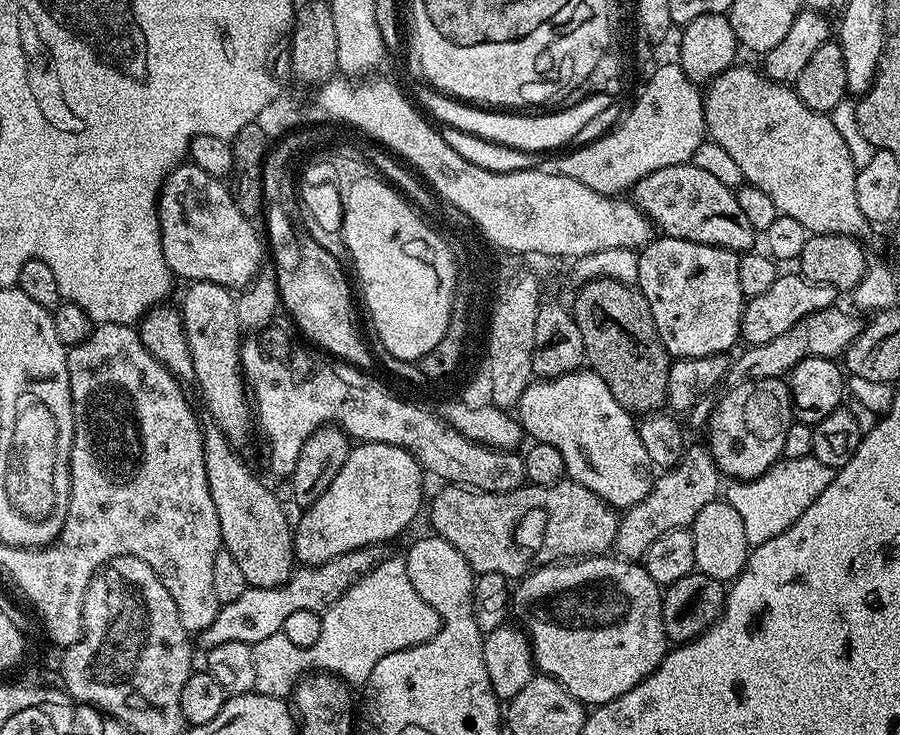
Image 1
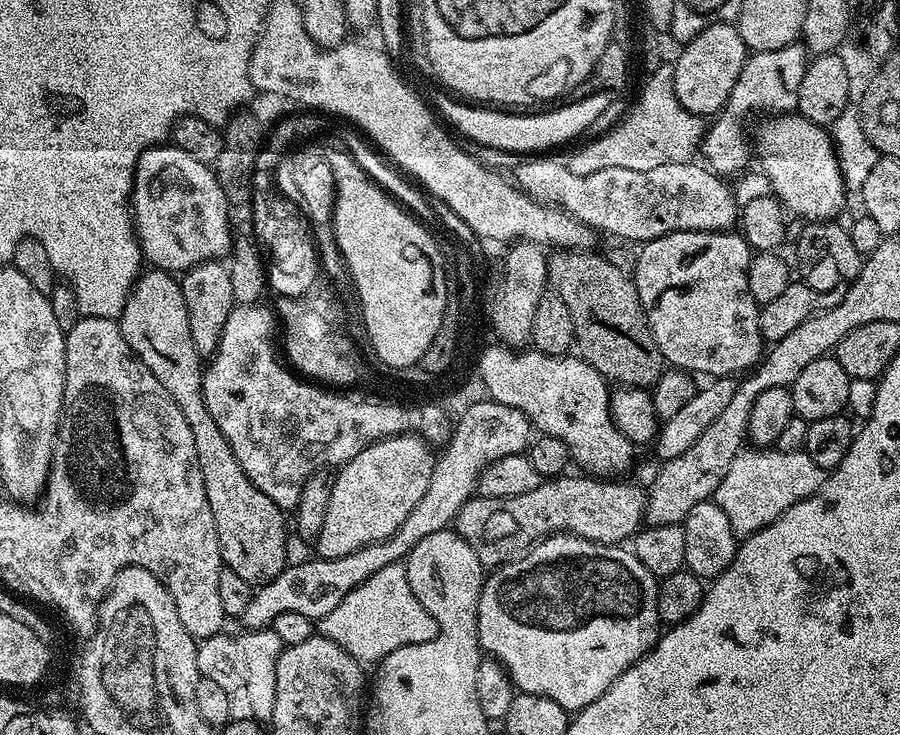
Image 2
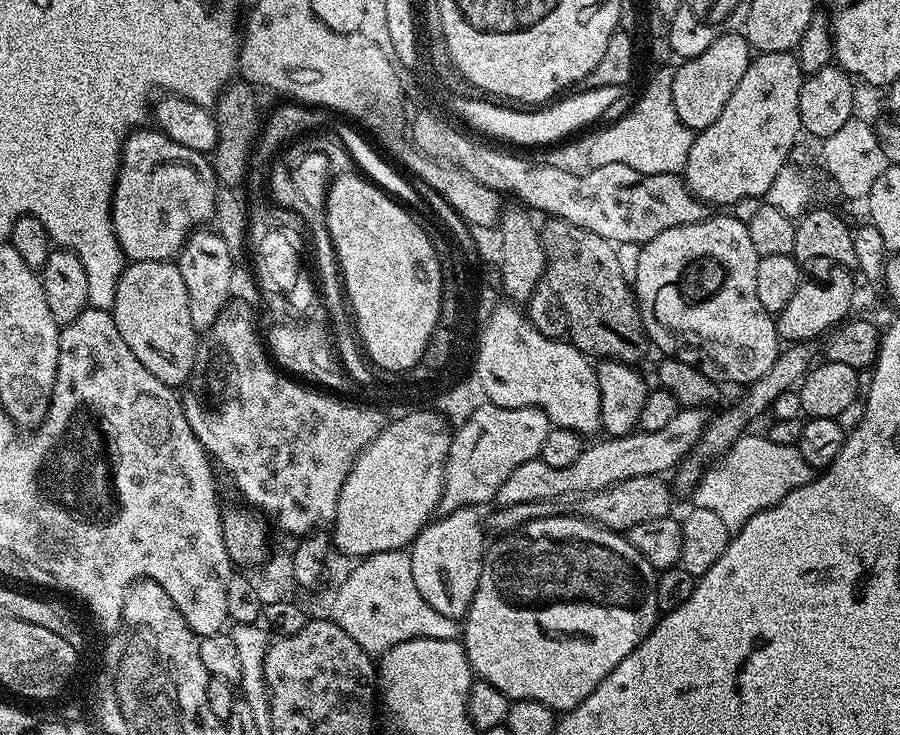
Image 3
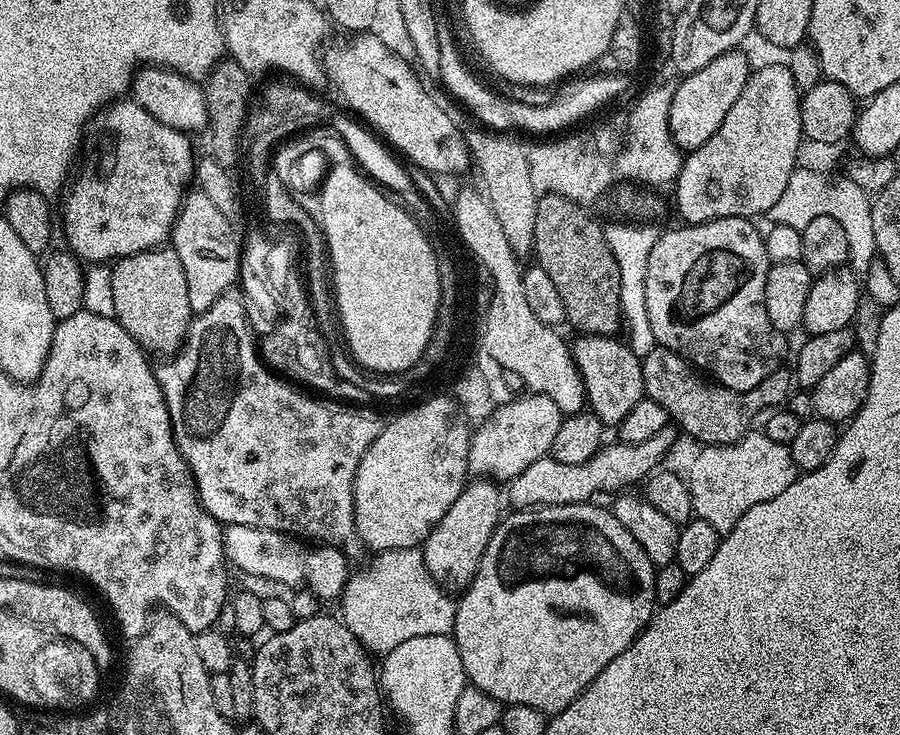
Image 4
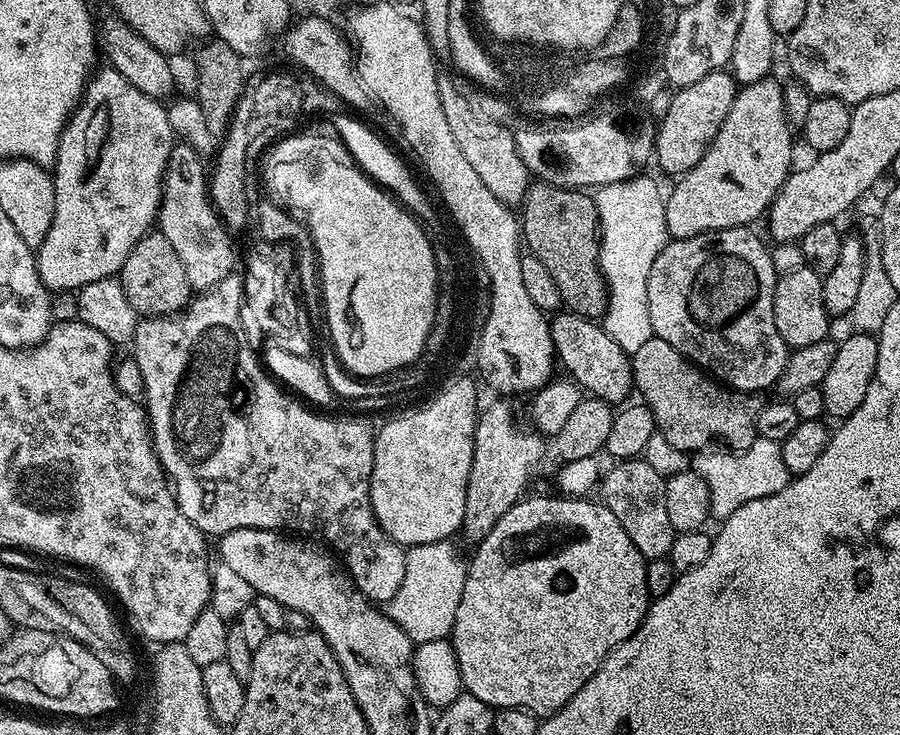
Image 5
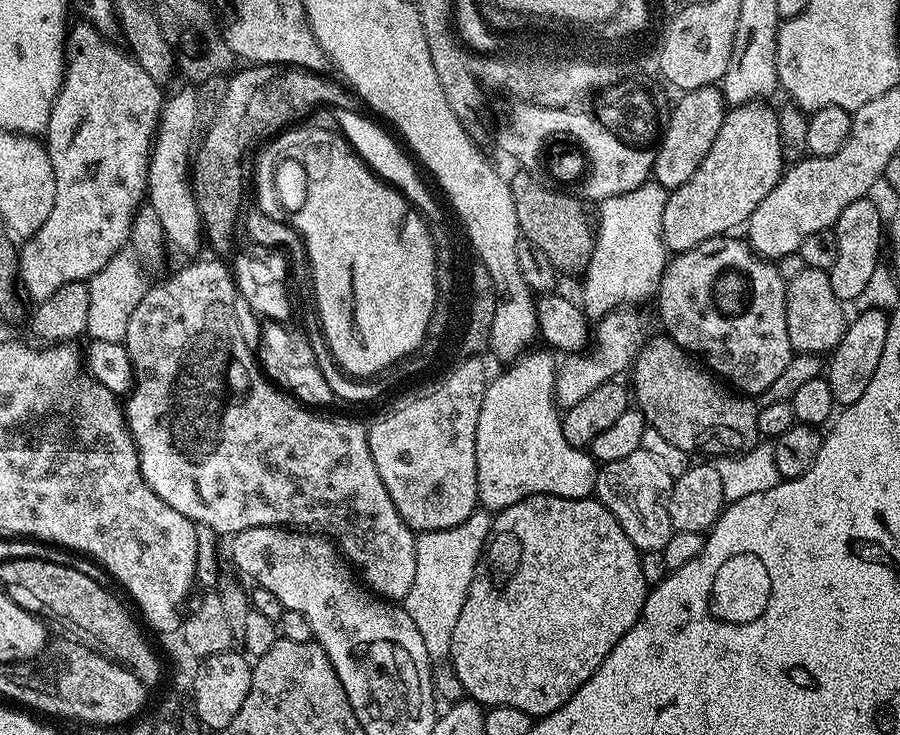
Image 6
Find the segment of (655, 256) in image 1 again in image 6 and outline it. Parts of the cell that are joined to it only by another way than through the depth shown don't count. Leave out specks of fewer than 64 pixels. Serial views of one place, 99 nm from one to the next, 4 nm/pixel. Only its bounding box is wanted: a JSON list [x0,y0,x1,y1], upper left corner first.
[658,236,794,394]

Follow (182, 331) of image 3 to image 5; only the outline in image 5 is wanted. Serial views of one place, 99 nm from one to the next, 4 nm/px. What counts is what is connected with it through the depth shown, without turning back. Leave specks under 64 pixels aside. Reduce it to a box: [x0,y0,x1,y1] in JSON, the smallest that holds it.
[118,230,194,317]

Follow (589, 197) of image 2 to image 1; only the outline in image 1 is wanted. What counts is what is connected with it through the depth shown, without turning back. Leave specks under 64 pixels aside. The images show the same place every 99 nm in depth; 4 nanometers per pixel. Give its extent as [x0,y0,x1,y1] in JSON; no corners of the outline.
[630,162,758,254]

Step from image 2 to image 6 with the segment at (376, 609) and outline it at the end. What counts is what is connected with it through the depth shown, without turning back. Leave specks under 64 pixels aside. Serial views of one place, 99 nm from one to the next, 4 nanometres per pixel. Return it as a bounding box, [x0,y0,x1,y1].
[402,510,493,662]

